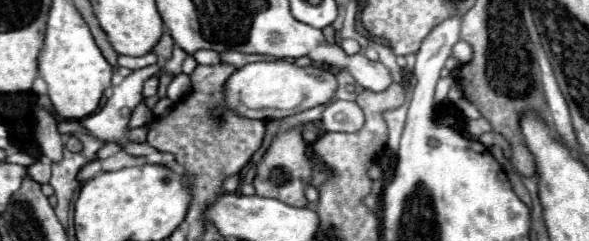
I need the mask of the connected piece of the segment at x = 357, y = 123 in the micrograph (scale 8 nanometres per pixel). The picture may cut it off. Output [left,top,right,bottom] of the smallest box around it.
[322,101,364,133]

